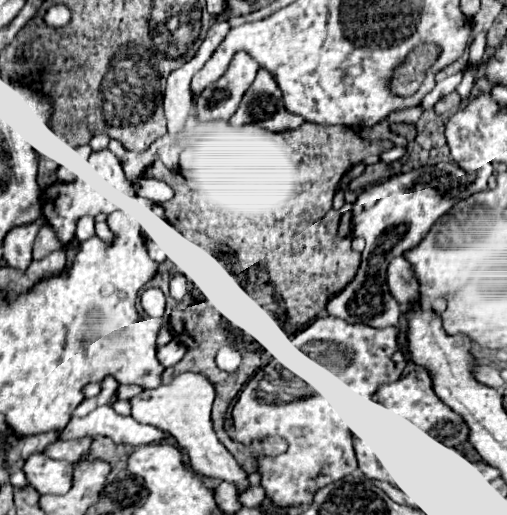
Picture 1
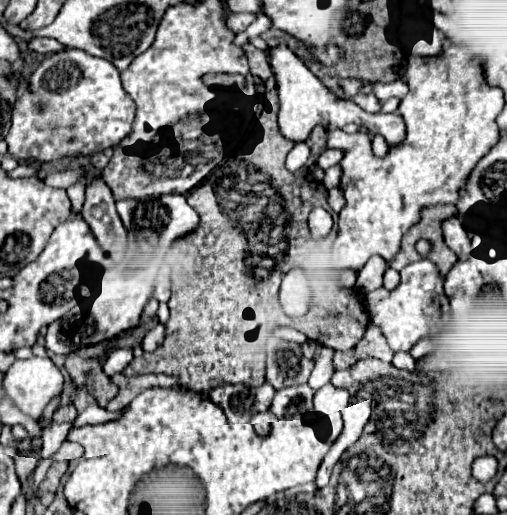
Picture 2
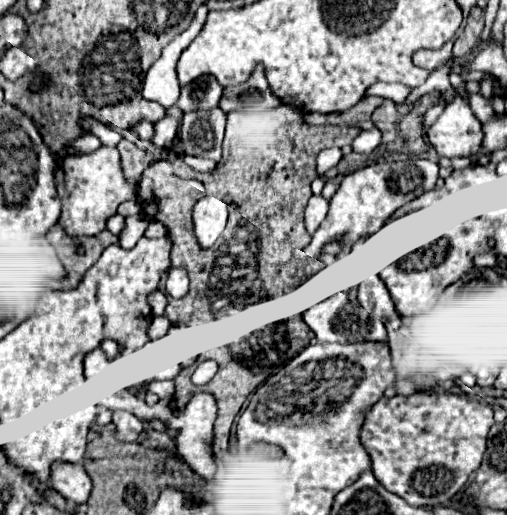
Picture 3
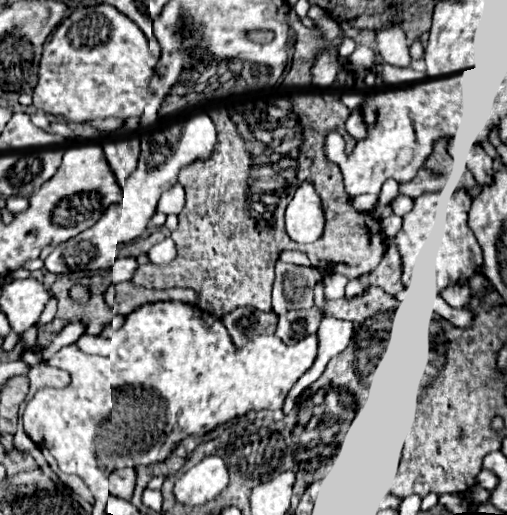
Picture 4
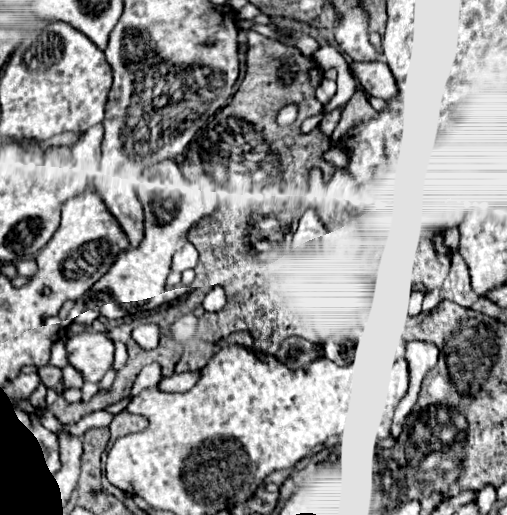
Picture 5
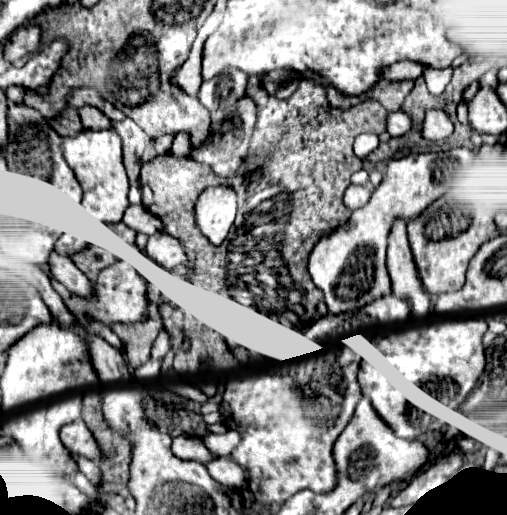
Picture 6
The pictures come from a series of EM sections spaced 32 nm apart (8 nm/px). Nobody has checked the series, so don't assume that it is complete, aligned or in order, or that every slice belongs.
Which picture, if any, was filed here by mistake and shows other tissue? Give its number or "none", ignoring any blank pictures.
none

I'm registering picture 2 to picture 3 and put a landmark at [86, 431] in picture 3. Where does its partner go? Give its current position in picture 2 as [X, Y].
[408, 85]

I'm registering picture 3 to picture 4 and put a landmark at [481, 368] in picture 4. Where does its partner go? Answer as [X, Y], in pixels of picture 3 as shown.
[46, 54]

